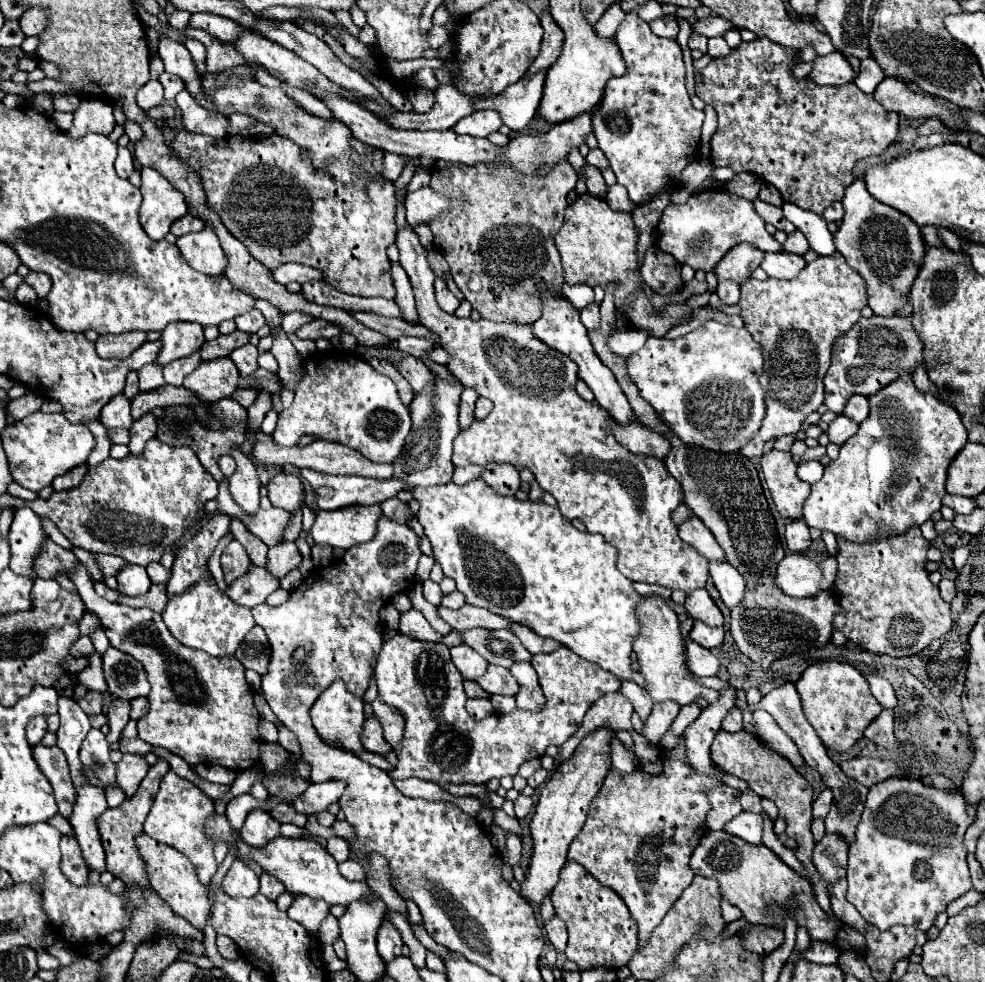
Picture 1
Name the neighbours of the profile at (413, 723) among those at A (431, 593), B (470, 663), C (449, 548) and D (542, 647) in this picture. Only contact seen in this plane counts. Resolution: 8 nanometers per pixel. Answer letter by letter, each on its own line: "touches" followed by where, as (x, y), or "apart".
A: apart
B: touches (455, 665)
C: touches (592, 662)
D: touches (547, 653)

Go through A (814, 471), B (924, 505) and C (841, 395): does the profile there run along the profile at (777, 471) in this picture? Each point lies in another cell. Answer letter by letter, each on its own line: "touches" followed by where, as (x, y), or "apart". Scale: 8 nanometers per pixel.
A: touches (799, 477)
B: touches (805, 500)
C: apart

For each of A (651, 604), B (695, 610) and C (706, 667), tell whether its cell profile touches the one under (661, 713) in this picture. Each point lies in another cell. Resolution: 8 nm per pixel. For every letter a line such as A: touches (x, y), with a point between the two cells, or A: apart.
A: touches (668, 699)
B: apart
C: apart

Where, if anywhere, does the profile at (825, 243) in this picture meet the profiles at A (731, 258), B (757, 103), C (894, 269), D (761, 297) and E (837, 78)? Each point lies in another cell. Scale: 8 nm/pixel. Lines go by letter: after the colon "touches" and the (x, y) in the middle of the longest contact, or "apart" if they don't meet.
A: apart
B: touches (803, 209)
C: touches (834, 243)
D: touches (827, 255)
E: apart

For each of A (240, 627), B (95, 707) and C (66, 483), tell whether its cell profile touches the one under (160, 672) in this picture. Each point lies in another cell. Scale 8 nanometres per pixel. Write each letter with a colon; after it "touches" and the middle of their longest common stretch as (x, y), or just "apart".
A: touches (190, 647)
B: apart
C: apart

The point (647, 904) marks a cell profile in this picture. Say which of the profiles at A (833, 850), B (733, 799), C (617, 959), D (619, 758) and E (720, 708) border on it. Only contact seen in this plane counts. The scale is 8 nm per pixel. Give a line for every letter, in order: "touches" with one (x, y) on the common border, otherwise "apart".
A: apart
B: touches (708, 802)
C: touches (615, 893)
D: touches (624, 774)
E: touches (691, 767)

